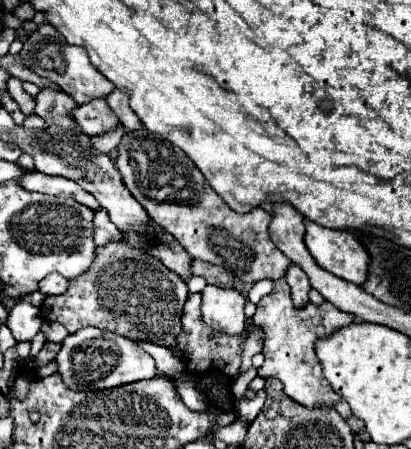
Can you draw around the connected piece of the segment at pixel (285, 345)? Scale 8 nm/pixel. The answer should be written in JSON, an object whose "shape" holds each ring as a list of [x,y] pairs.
{"shape":[[[274,290],[272,294],[264,296],[254,314],[254,322],[264,328],[264,364],[258,368],[258,374],[264,378],[278,378],[284,384],[284,392],[306,408],[334,408],[342,396],[332,390],[322,374],[322,366],[314,354],[314,346],[320,338],[326,338],[340,328],[352,324],[356,320],[354,314],[342,312],[330,302],[320,306],[308,302],[304,308],[294,308],[290,290]]]}

